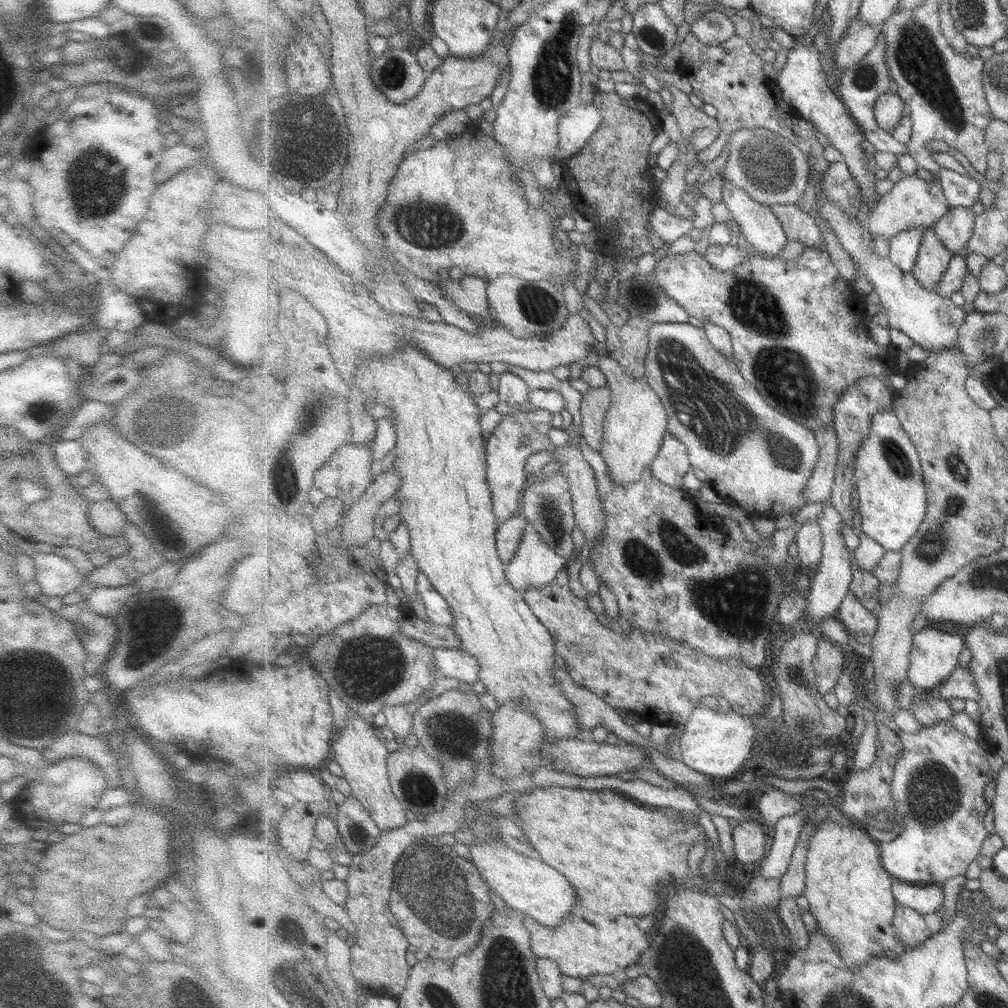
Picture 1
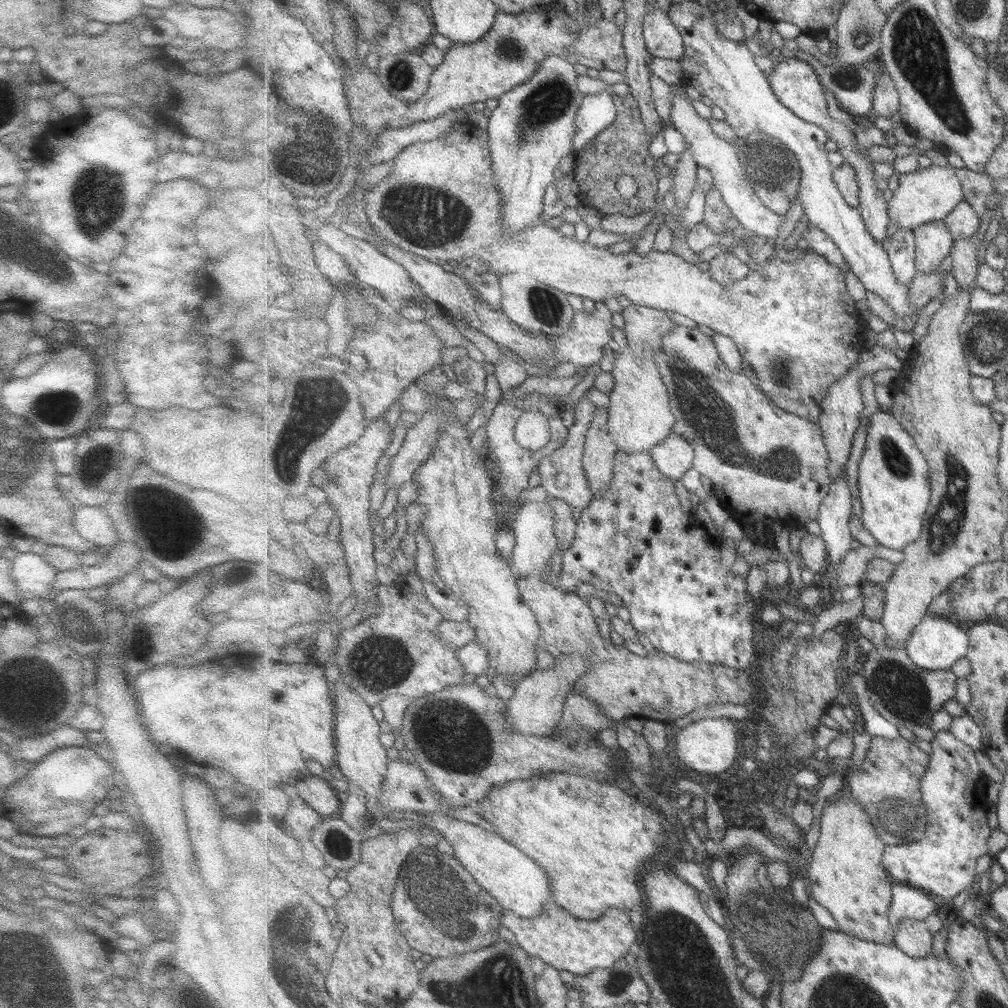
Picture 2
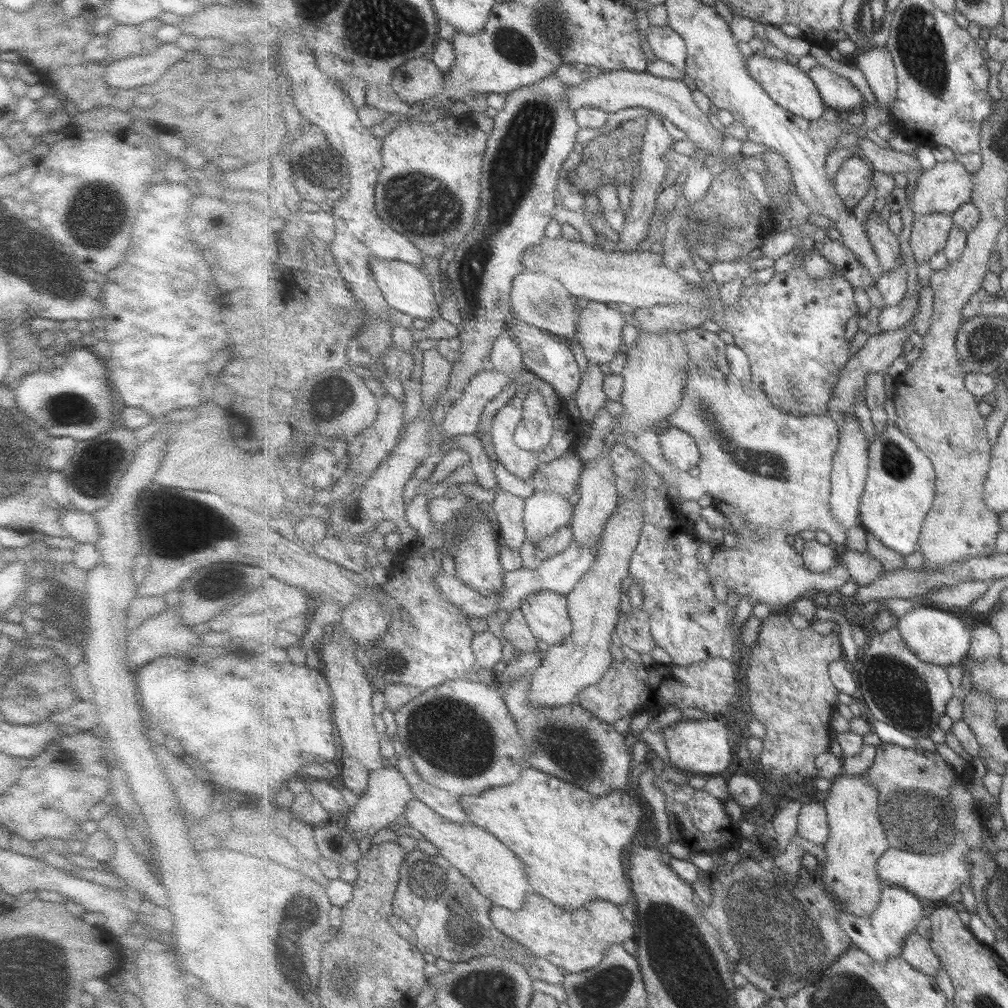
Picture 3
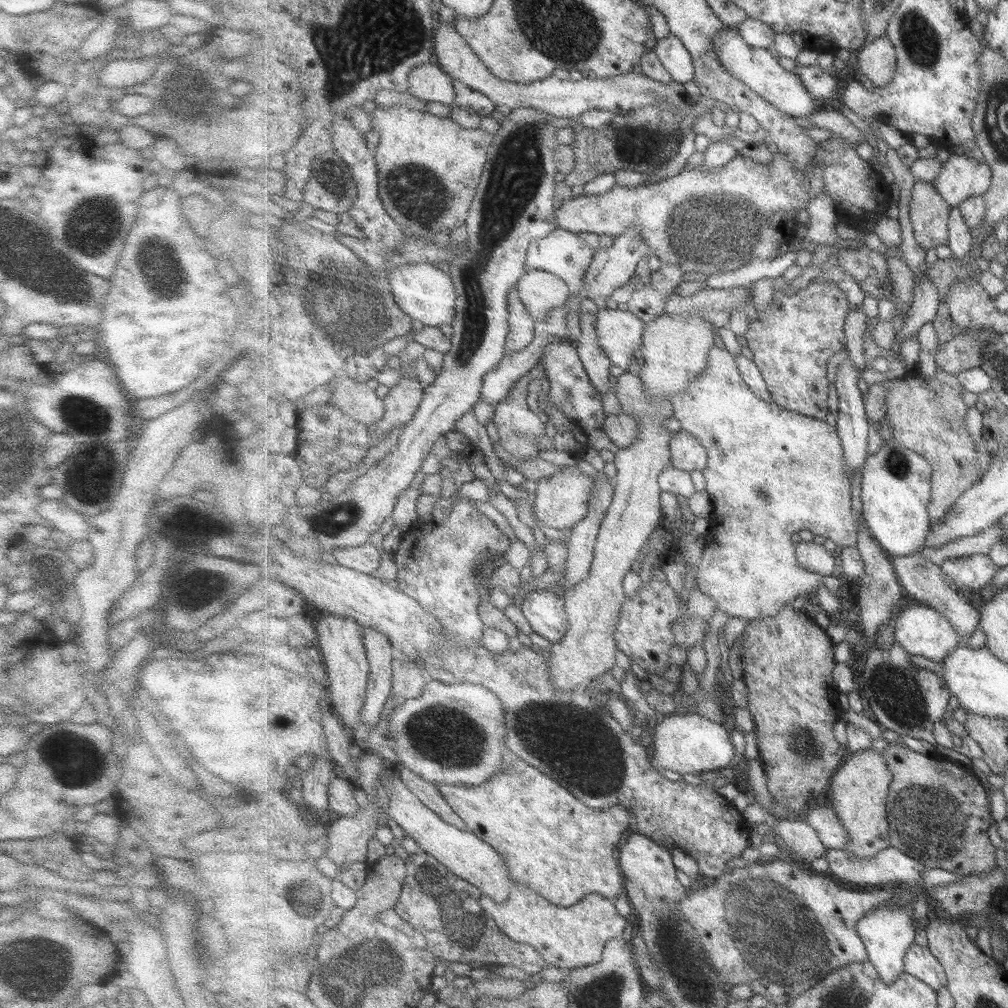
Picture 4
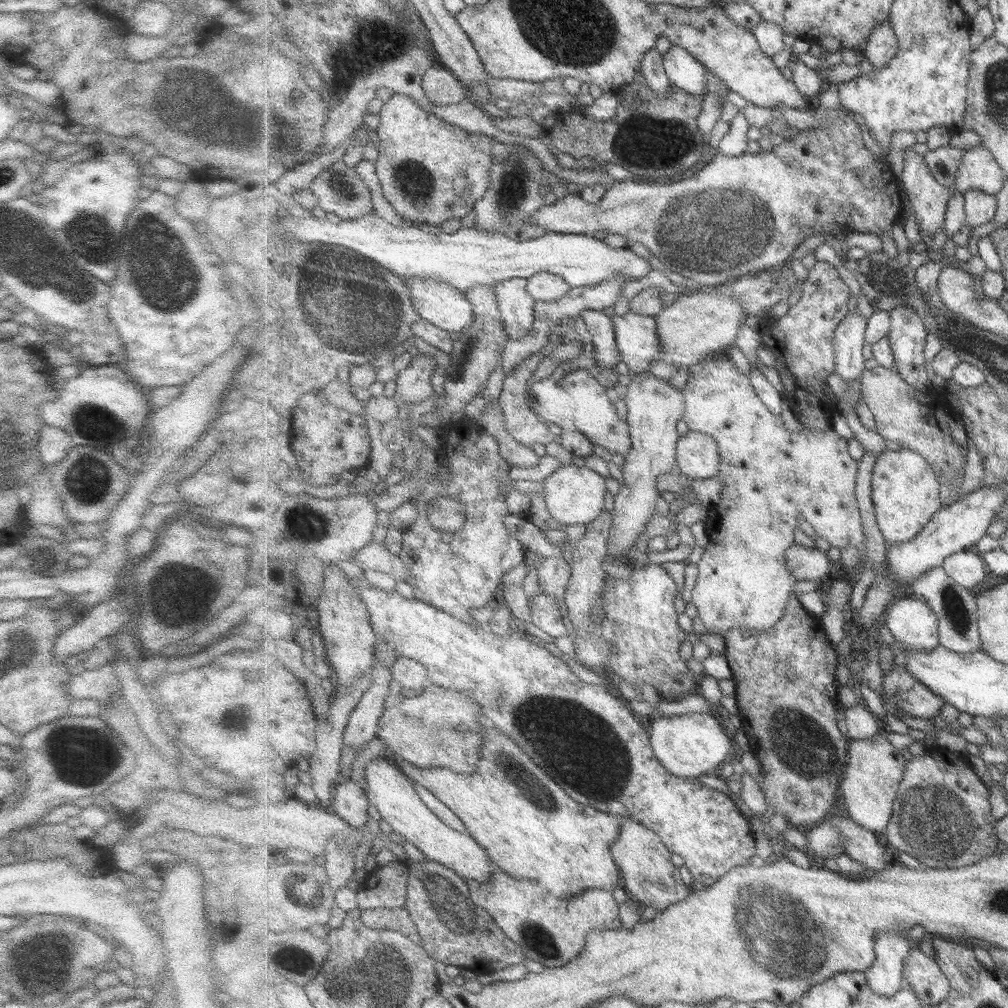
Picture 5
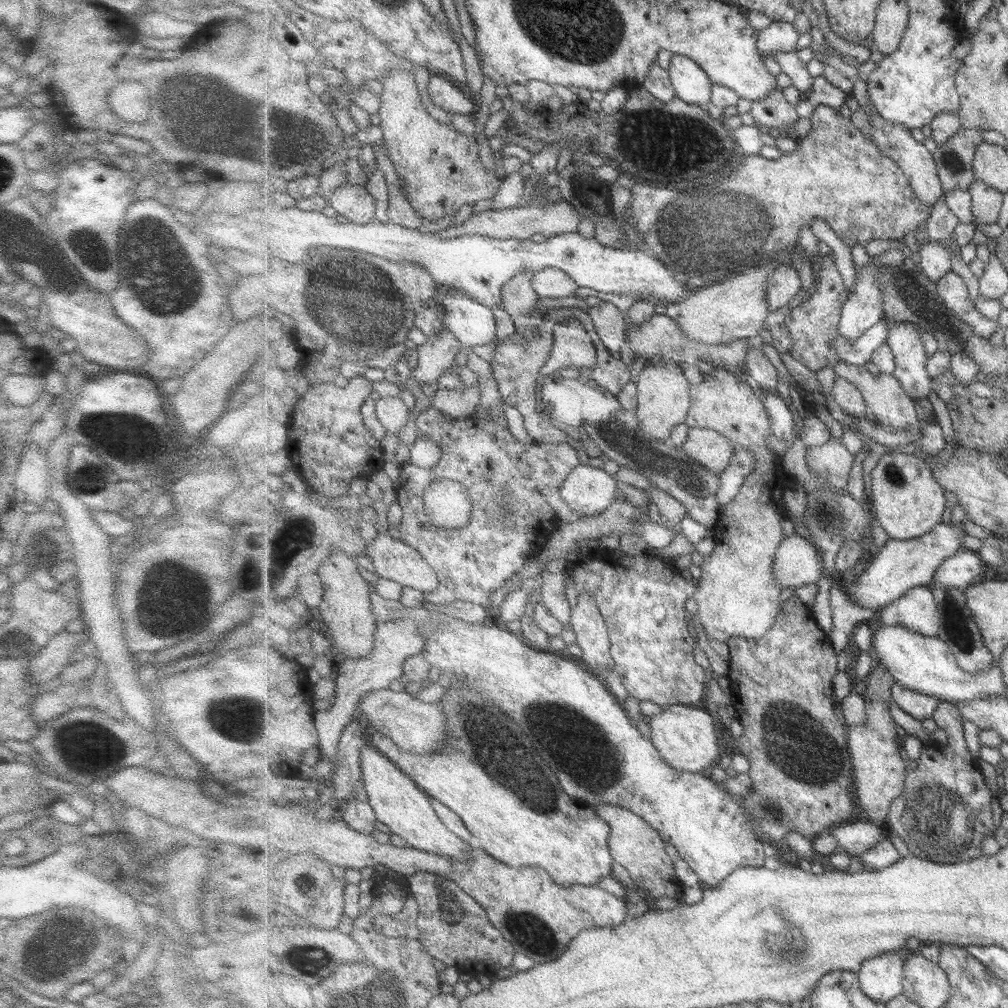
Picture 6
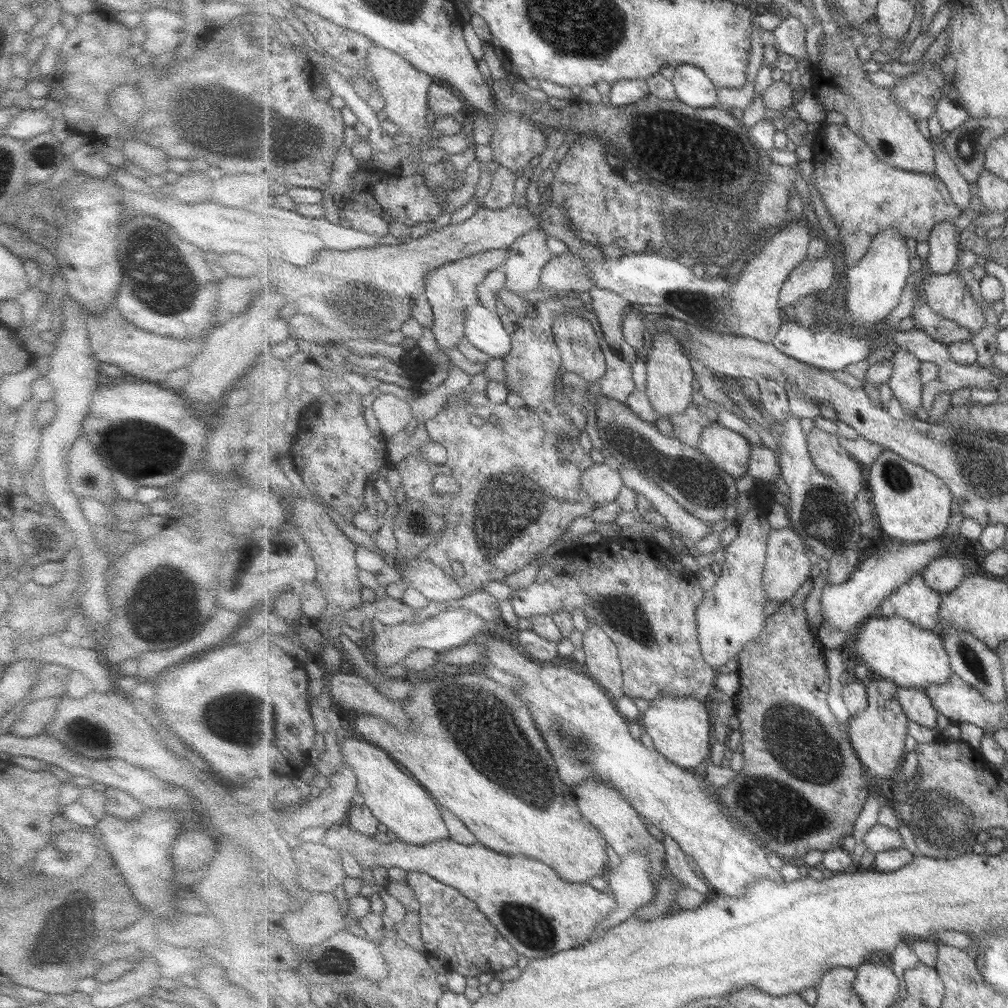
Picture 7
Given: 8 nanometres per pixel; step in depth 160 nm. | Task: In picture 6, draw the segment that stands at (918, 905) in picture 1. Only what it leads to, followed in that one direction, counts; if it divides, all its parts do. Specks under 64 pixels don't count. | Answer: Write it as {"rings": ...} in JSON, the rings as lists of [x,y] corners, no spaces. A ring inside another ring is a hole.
{"rings":[[[888,953],[867,961],[858,972],[860,986],[875,1002],[888,1003],[904,992],[906,961],[897,953]]]}

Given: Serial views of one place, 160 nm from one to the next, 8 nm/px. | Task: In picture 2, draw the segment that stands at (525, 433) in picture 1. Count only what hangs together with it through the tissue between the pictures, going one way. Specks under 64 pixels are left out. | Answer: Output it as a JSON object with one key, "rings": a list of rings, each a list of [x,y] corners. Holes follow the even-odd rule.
{"rings":[[[531,393],[523,399],[504,400],[495,407],[485,427],[487,441],[489,441],[492,451],[495,453],[495,458],[498,460],[497,466],[502,470],[501,475],[497,478],[497,489],[503,494],[505,504],[513,504],[515,500],[525,497],[524,494],[531,489],[531,474],[534,473],[535,470],[538,470],[540,462],[566,443],[569,431],[568,427],[563,424],[561,413],[561,408],[553,404],[546,395],[540,395],[539,393]],[[531,407],[540,408],[547,415],[551,427],[551,440],[549,444],[537,452],[523,448],[517,442],[515,436],[517,421],[520,419],[520,416]]]}

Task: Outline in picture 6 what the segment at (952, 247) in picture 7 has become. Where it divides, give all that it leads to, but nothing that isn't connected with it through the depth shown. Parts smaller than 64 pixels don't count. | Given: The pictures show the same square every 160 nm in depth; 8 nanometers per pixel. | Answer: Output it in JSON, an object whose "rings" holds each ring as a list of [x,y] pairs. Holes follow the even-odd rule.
{"rings":[[[942,242],[924,244],[920,251],[920,271],[933,283],[951,271],[951,252]]]}

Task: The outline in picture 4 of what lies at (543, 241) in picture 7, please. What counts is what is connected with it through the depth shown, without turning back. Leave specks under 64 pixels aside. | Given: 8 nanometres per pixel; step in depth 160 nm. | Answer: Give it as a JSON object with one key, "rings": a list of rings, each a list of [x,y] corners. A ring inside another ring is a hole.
{"rings":[[[517,286],[511,289],[508,298],[510,334],[507,336],[506,354],[521,352],[533,342],[536,334],[535,320],[521,300]]]}

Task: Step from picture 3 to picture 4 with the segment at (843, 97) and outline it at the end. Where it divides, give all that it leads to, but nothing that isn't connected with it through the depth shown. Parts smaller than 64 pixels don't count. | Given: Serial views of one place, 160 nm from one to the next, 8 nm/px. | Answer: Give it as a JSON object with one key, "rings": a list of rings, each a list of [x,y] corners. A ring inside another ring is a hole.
{"rings":[[[819,65],[798,66],[795,70],[806,83],[807,90],[822,105],[829,104],[833,98],[837,97],[837,76],[831,75],[826,69],[821,69]]]}

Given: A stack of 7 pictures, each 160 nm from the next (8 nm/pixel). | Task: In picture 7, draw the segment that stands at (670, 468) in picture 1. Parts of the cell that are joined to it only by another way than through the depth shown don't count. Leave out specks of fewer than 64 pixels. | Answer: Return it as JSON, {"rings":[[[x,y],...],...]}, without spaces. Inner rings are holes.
{"rings":[[[717,422],[703,431],[699,450],[736,479],[747,476],[753,447],[747,438]]]}

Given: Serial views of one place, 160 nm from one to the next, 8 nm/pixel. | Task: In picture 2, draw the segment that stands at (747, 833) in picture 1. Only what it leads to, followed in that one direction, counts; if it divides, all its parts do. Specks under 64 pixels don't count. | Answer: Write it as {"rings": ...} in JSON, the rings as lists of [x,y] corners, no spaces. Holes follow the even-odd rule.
{"rings":[[[754,849],[746,851],[742,860],[730,866],[729,876],[718,894],[738,963],[749,971],[766,972],[776,984],[797,982],[813,954],[819,953],[824,928],[808,906],[799,905],[789,896],[788,889],[777,889],[758,878],[765,859]]]}

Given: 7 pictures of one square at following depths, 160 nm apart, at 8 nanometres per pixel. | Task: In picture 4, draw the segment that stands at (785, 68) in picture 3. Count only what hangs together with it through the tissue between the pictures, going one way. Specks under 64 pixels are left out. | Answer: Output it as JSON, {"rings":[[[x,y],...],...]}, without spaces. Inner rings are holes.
{"rings":[[[725,28],[714,38],[722,65],[741,82],[747,83],[757,94],[762,95],[773,106],[793,117],[805,117],[822,108],[814,95],[807,90],[806,83],[795,70],[787,71],[779,64],[778,56],[773,56],[769,49],[752,47],[745,42],[743,36],[736,28]]]}

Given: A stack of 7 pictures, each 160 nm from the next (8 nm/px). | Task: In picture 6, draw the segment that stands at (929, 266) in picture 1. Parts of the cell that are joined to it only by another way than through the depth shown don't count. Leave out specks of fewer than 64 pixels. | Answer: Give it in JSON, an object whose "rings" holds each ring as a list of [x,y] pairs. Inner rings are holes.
{"rings":[[[870,96],[868,100],[868,110],[857,109],[850,119],[855,123],[855,126],[859,127],[859,130],[862,130],[862,133],[867,138],[870,138],[882,150],[884,155],[898,163],[899,168],[906,174],[913,187],[915,198],[919,198],[925,206],[935,206],[946,192],[942,188],[942,179],[940,178],[934,153],[931,154],[923,143],[917,142],[913,138],[909,127],[886,121],[878,113]]]}

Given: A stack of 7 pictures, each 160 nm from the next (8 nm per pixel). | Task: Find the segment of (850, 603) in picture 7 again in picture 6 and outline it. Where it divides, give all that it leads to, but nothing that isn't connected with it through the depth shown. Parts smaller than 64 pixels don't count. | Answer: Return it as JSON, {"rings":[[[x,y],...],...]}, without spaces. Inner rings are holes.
{"rings":[[[951,520],[951,523],[940,522],[931,532],[909,540],[889,538],[870,565],[855,580],[848,590],[848,598],[853,604],[863,608],[881,610],[905,597],[911,590],[930,585],[939,567],[955,553],[961,550],[961,536],[965,534],[963,523]]]}

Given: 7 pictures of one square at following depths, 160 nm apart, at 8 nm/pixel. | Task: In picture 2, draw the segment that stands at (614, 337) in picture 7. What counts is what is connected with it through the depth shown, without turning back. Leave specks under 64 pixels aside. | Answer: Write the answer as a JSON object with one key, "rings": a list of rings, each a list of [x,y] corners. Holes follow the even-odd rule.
{"rings":[[[583,394],[576,402],[575,421],[568,428],[569,434],[566,443],[557,449],[554,453],[546,456],[538,466],[539,474],[541,474],[541,489],[544,490],[547,497],[558,498],[570,504],[575,510],[585,510],[593,500],[592,492],[589,489],[589,481],[583,466],[584,448],[586,436],[598,406],[593,404],[585,394]]]}

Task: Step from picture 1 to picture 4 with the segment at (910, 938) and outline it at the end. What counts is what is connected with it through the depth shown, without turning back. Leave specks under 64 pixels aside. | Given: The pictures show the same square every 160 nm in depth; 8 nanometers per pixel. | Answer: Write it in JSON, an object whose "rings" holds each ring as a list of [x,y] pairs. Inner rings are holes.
{"rings":[[[915,943],[908,950],[904,972],[915,975],[915,978],[926,982],[935,990],[948,986],[946,970],[928,946],[924,947]]]}

